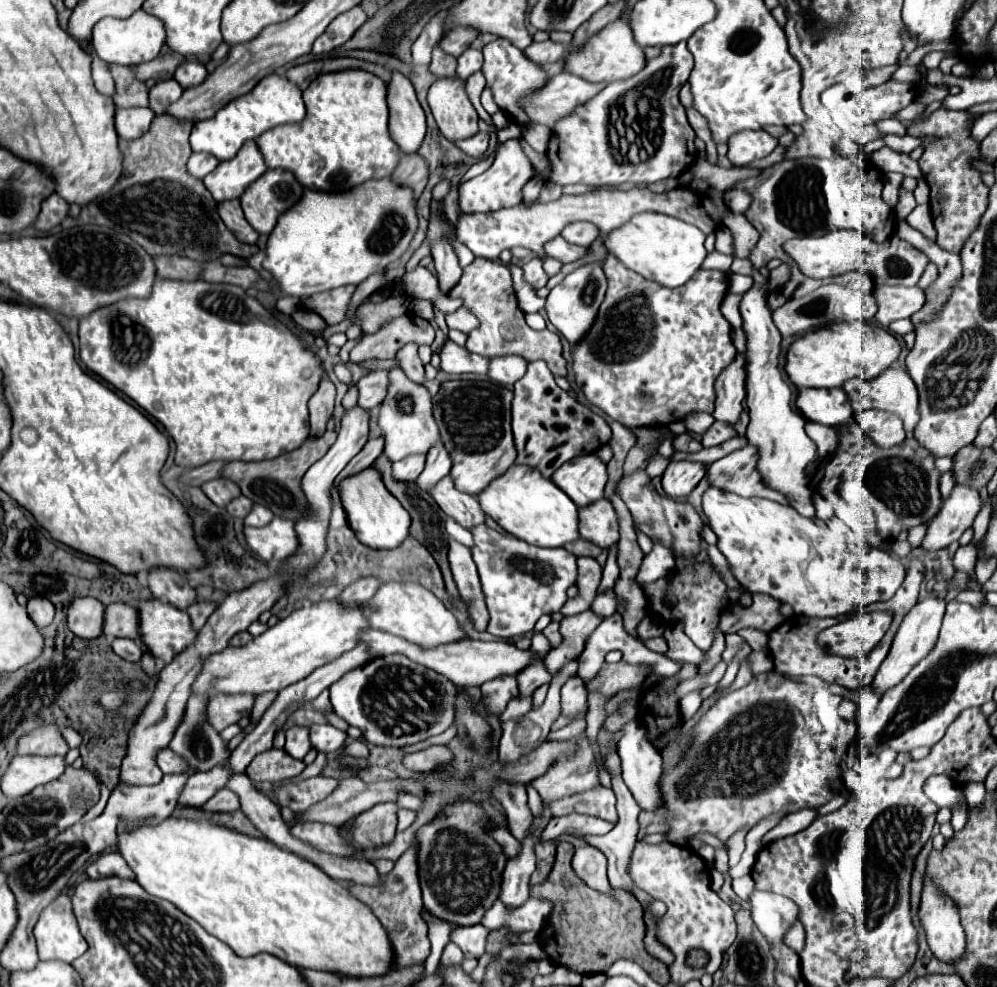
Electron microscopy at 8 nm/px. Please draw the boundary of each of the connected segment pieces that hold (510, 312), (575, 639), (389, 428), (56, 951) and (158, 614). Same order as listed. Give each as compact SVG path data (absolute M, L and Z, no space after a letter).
M475 258L465 270L459 284L449 292L451 298L463 298L463 306L469 306L473 316L479 320L479 328L469 334L467 350L481 354L485 358L517 354L525 360L545 360L553 374L565 376L565 360L561 356L561 340L559 334L545 330L533 330L527 326L521 308L517 306L517 296L513 288L511 274L505 264L491 262L485 258Z
M585 610L581 614L575 616L565 616L561 620L561 634L563 634L563 642L553 648L547 658L543 658L547 670L551 674L555 674L563 664L567 664L569 660L577 660L587 636L599 626L601 618L595 616L591 610Z
M401 366L389 370L389 388L387 388L385 400L381 402L377 424L379 424L381 436L385 440L383 454L391 462L401 460L415 452L427 454L427 450L439 440L439 430L435 424L435 418L433 418L433 402L431 402L429 390L425 386L411 382Z
M67 894L57 896L57 900L41 912L33 932L37 938L39 960L73 962L87 950L87 942L77 928Z
M147 600L139 604L141 636L153 656L163 658L167 664L175 654L183 652L197 640L197 630L185 610L161 600Z

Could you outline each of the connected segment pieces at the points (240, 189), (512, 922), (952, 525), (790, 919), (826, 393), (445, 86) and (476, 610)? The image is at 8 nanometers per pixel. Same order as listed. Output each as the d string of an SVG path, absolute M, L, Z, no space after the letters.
M253 140L243 144L241 152L235 156L235 160L221 162L215 172L207 174L203 178L203 184L213 194L217 202L241 198L243 192L267 172L265 160Z
M529 896L525 904L521 904L519 908L509 908L505 906L501 900L497 904L493 904L493 908L489 908L483 916L483 926L487 928L507 928L509 934L517 934L517 932L525 932L525 930L533 930L539 932L547 920L547 916L551 914L553 904L549 900L543 898L533 898Z
M955 486L951 496L943 502L937 516L929 522L929 530L923 538L923 550L941 550L951 542L957 542L961 534L973 524L981 510L979 492L969 486Z
M753 890L749 896L751 918L769 942L783 940L785 930L797 920L795 904L779 894Z
M803 388L799 390L795 404L807 420L819 422L823 426L841 426L855 416L851 400L843 388Z
M439 78L429 88L427 100L435 116L435 122L447 140L453 142L453 140L469 138L479 130L477 128L479 116L467 96L465 80Z
M451 540L449 542L449 564L451 564L453 580L459 588L459 594L467 602L469 620L473 622L477 632L485 632L487 630L487 606L485 606L483 588L479 584L479 574L471 558L471 550Z

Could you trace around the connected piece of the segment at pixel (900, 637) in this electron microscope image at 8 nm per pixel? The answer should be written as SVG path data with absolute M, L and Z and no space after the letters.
M927 598L923 602L917 602L911 612L907 614L907 618L903 620L901 628L895 634L891 652L887 654L887 660L883 660L879 672L875 674L875 680L871 682L871 688L875 694L885 694L889 688L893 688L895 684L899 684L907 672L911 672L911 668L915 668L915 664L919 664L919 660L923 660L935 646L937 638L939 638L939 628L941 628L941 620L945 614L945 600L941 598Z

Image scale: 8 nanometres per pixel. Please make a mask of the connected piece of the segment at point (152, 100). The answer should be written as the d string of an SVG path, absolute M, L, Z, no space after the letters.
M177 80L157 82L149 92L149 108L159 116L163 114L179 96L183 94L183 88L177 84Z

